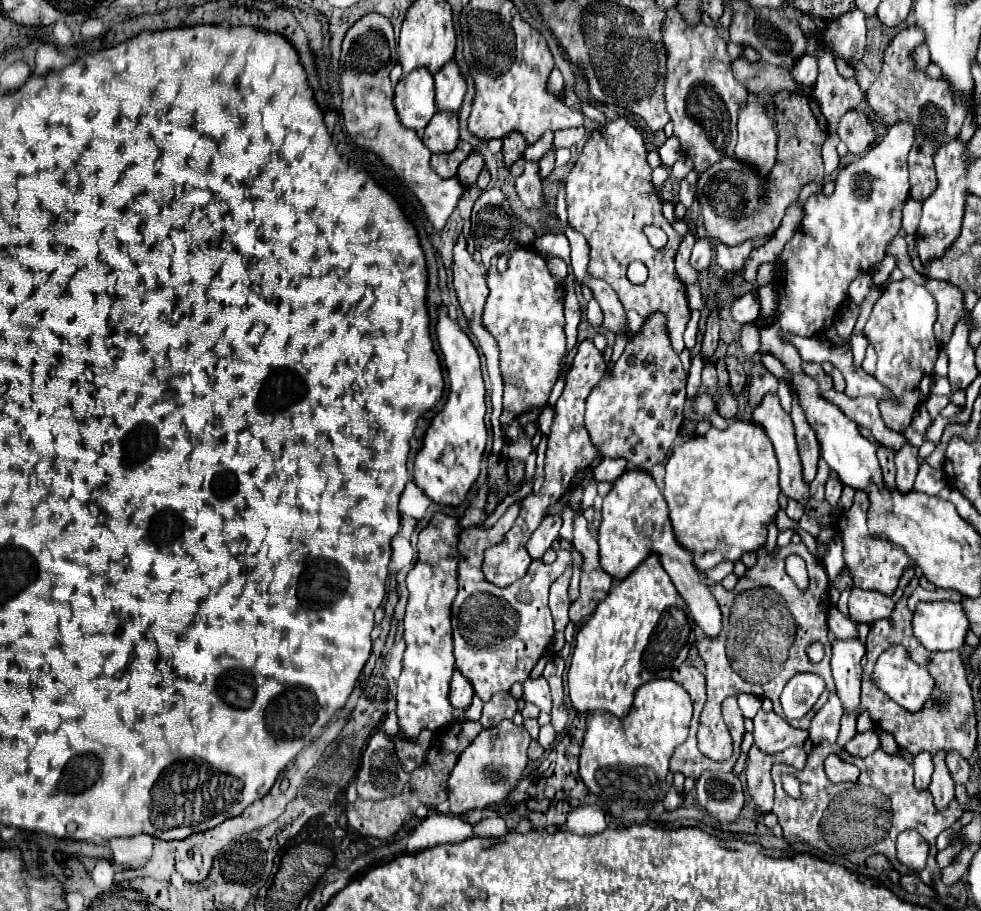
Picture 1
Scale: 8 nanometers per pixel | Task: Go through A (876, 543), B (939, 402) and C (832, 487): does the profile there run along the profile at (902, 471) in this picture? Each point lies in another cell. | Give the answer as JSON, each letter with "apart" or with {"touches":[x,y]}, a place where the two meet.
{"A":"apart","B":"apart","C":"apart"}

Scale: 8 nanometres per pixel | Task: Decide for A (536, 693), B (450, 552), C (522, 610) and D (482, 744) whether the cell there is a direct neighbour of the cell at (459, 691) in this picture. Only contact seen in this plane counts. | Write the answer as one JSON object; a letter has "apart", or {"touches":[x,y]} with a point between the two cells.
{"A":"apart","B":{"touches":[448,691]},"C":{"touches":[467,680]},"D":"apart"}

